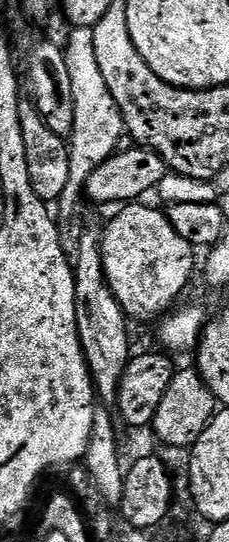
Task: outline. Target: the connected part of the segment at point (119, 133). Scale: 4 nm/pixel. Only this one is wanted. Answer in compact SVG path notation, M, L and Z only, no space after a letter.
M77 26L71 31L68 46L63 47L66 68L70 68L70 88L74 92L74 128L70 135L70 183L84 187L88 174L111 154L117 153L125 141L124 117L110 92L94 52L94 32L90 26Z

